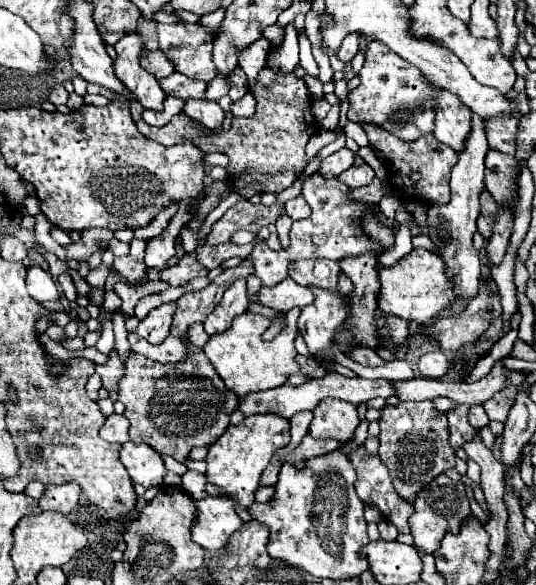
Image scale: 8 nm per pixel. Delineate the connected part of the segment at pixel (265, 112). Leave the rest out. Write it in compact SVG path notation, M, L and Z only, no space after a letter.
M262 69L258 83L254 89L250 89L256 97L256 113L248 119L232 119L230 131L208 131L204 135L202 131L194 129L190 119L180 113L176 115L168 125L162 129L154 129L152 125L146 125L146 121L138 121L136 127L142 135L148 139L162 143L162 145L174 145L182 137L192 139L204 153L226 153L230 157L228 173L234 191L238 191L244 199L256 195L256 193L280 193L282 189L290 187L292 181L298 175L298 169L306 165L306 153L304 147L312 135L320 131L318 121L314 119L310 111L310 97L306 83L298 79L294 73L290 75L276 75L270 69Z

